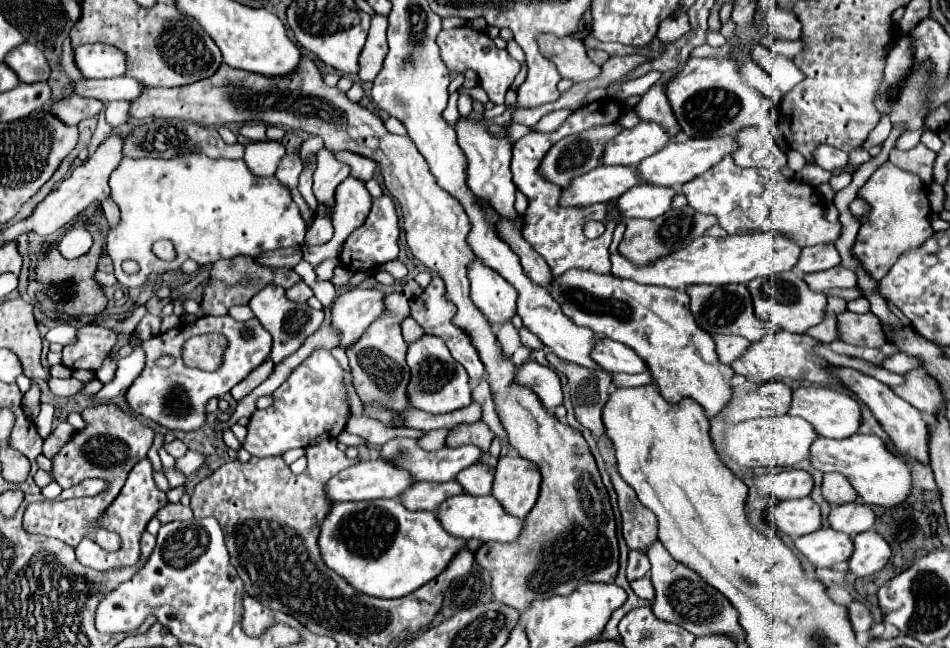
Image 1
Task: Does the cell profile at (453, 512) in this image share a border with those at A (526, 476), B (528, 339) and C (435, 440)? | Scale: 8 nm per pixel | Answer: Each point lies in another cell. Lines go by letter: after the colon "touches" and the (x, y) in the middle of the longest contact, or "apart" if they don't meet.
A: touches (504, 508)
B: apart
C: apart

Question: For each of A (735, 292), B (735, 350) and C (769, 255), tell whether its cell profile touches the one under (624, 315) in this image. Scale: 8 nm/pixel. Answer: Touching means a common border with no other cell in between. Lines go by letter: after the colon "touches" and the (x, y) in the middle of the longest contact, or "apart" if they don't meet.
A: touches (694, 316)
B: touches (717, 353)
C: touches (646, 283)

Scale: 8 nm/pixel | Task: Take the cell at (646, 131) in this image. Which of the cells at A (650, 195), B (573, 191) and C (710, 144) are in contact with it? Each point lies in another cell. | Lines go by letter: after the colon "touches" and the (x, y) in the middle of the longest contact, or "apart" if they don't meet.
A: apart
B: touches (619, 164)
C: touches (656, 152)

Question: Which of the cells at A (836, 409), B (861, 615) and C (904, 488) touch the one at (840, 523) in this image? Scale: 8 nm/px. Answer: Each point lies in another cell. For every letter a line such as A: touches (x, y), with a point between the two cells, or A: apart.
A: apart
B: apart
C: touches (865, 502)

